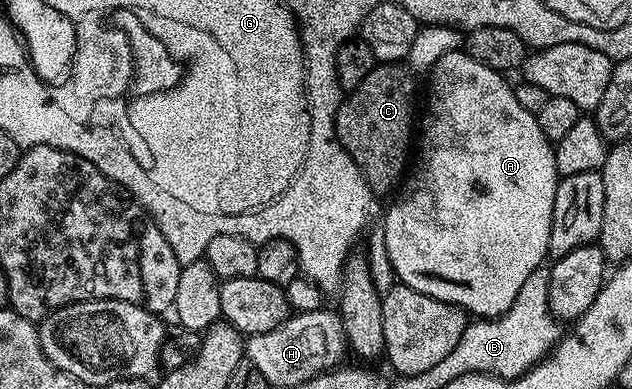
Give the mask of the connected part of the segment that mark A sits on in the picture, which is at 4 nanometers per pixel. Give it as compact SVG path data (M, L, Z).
M456 50L444 54L441 59L434 64L434 67L430 69L429 76L431 76L431 97L427 100L427 112L431 117L427 120L427 125L422 125L421 132L424 132L423 136L423 149L420 150L419 156L419 169L415 172L415 177L411 181L408 179L407 193L392 206L387 212L387 217L383 220L383 236L381 236L381 243L385 246L387 251L387 257L391 263L391 271L397 277L398 283L409 286L413 290L417 290L421 294L425 294L429 298L437 298L441 302L446 304L454 304L456 308L462 310L464 313L472 314L479 318L498 318L503 315L504 312L508 312L513 306L513 302L521 294L521 286L525 286L525 278L529 278L529 274L533 274L533 270L544 267L545 261L549 256L549 234L551 233L551 223L553 222L553 198L555 197L555 191L560 182L560 174L555 168L555 149L552 141L545 138L545 134L541 134L541 126L537 126L537 118L533 112L525 110L525 106L521 106L521 102L517 102L515 97L514 87L509 83L507 85L508 77L502 72L498 72L496 68L490 68L488 64L483 64L475 55L472 55L466 50Z

